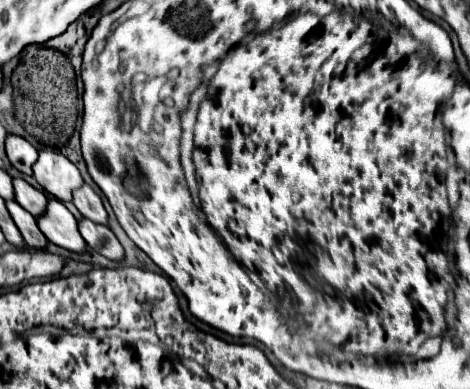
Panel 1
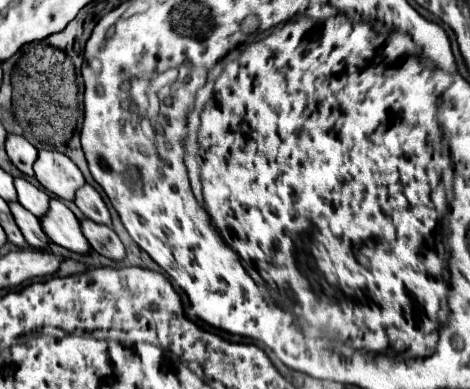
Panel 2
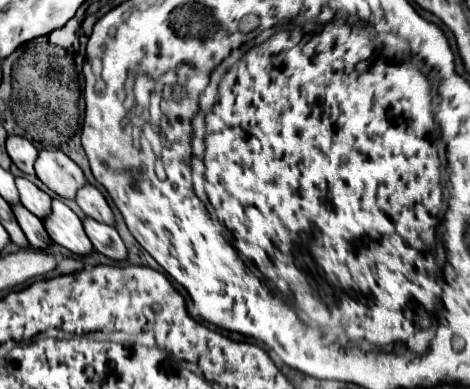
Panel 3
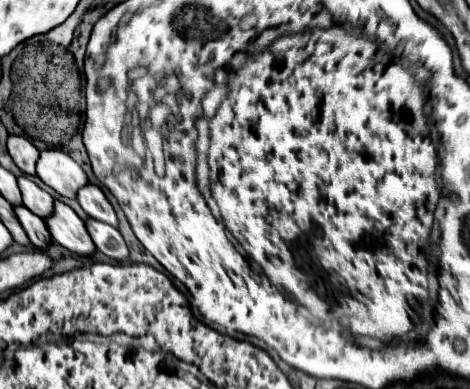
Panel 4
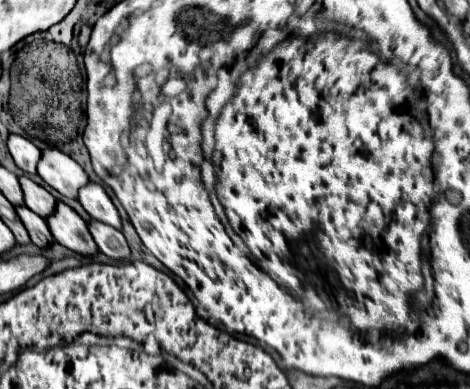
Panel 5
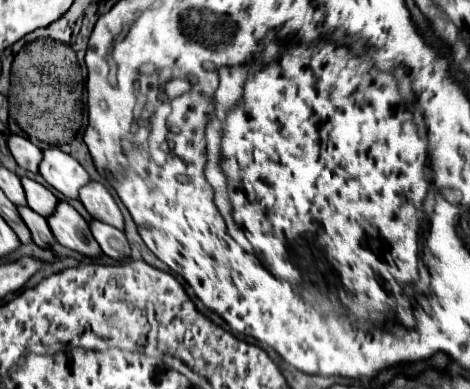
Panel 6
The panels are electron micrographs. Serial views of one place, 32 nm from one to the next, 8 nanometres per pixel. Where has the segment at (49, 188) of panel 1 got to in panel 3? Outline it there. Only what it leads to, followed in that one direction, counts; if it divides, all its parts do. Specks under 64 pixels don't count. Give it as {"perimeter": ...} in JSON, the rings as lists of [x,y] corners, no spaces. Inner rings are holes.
{"perimeter":[[[40,150],[34,170],[38,180],[60,198],[74,200],[78,188],[86,184],[80,166],[60,150]]]}

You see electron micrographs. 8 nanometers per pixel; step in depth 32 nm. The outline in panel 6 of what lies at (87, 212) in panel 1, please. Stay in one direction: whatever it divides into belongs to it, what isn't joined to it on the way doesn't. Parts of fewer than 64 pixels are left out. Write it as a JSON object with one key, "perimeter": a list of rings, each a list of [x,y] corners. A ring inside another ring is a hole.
{"perimeter":[[[90,182],[80,190],[80,198],[78,198],[84,208],[90,212],[92,218],[100,220],[100,222],[108,222],[110,226],[122,230],[124,228],[124,218],[120,208],[116,206],[114,196],[110,194],[110,190],[100,184],[100,182]]]}

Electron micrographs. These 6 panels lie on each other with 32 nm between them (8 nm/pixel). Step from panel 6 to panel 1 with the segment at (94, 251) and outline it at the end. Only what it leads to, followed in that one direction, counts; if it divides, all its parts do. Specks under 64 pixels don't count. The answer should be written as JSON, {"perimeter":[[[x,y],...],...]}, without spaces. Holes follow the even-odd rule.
{"perimeter":[[[50,198],[44,214],[38,216],[38,228],[56,246],[62,246],[62,248],[72,250],[72,252],[84,252],[86,250],[86,242],[78,232],[76,218],[56,198]]]}

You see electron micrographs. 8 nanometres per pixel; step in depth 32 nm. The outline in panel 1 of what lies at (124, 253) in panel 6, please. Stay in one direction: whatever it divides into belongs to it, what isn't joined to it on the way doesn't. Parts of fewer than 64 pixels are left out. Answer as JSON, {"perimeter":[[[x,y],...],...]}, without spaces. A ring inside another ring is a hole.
{"perimeter":[[[80,220],[78,230],[82,238],[86,240],[86,246],[90,246],[94,252],[106,256],[108,260],[116,260],[116,262],[124,258],[124,250],[108,226],[102,226],[90,220]]]}

